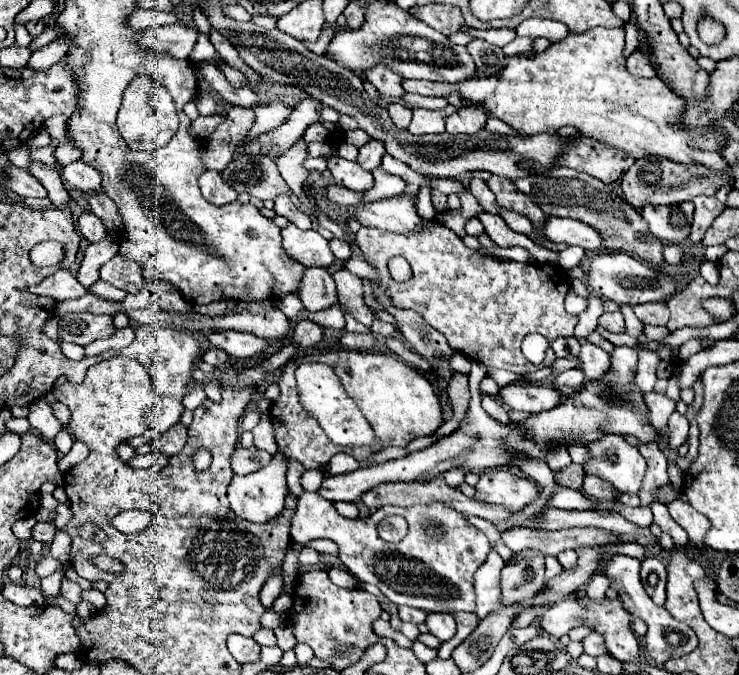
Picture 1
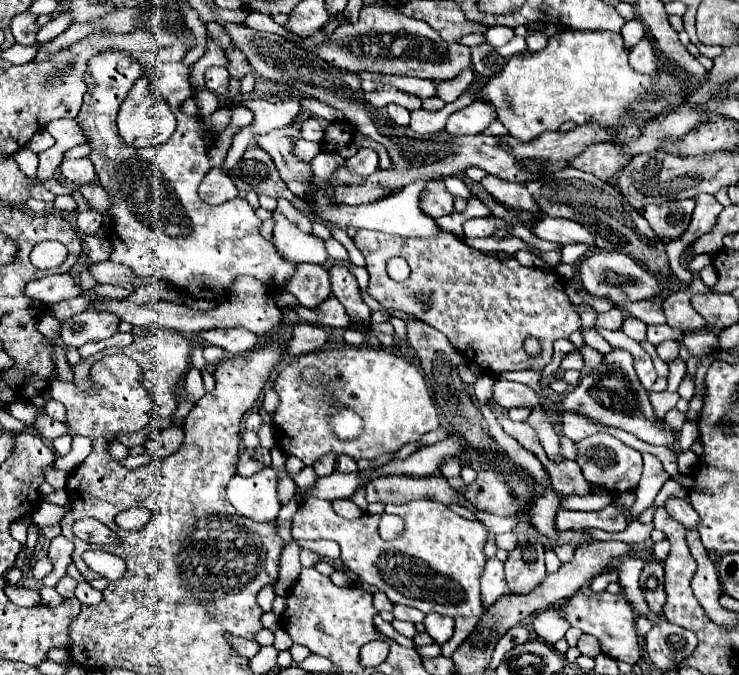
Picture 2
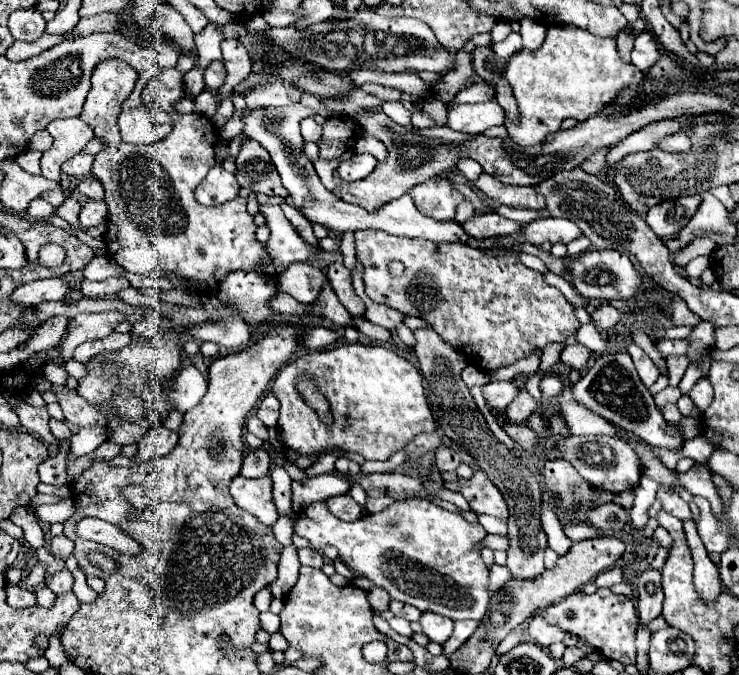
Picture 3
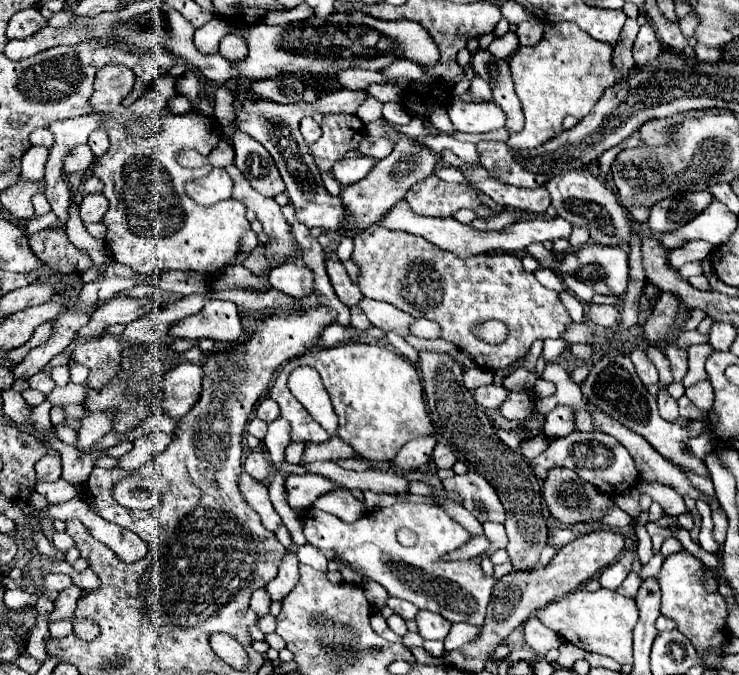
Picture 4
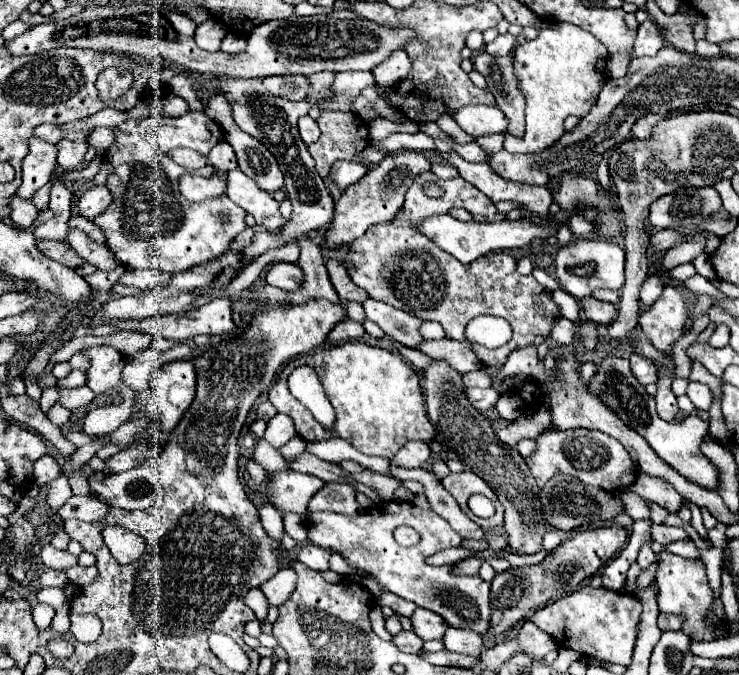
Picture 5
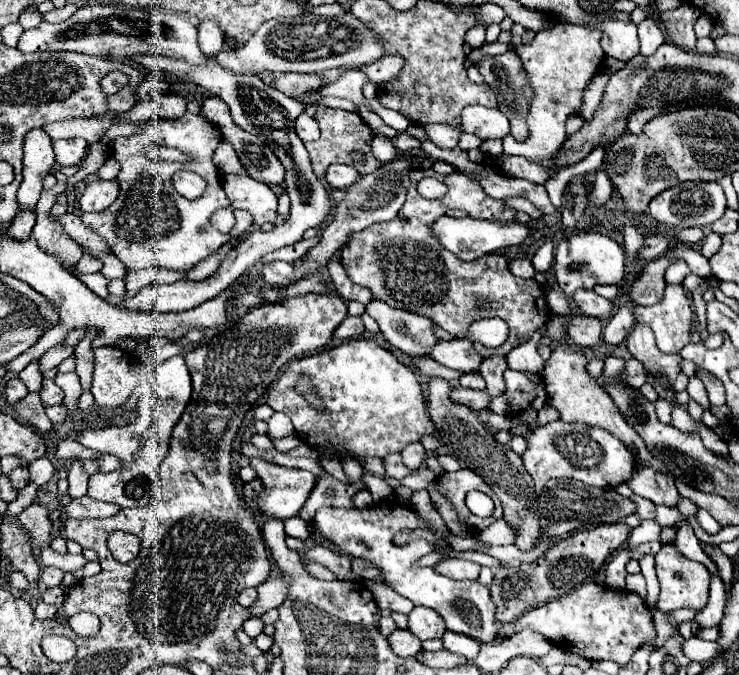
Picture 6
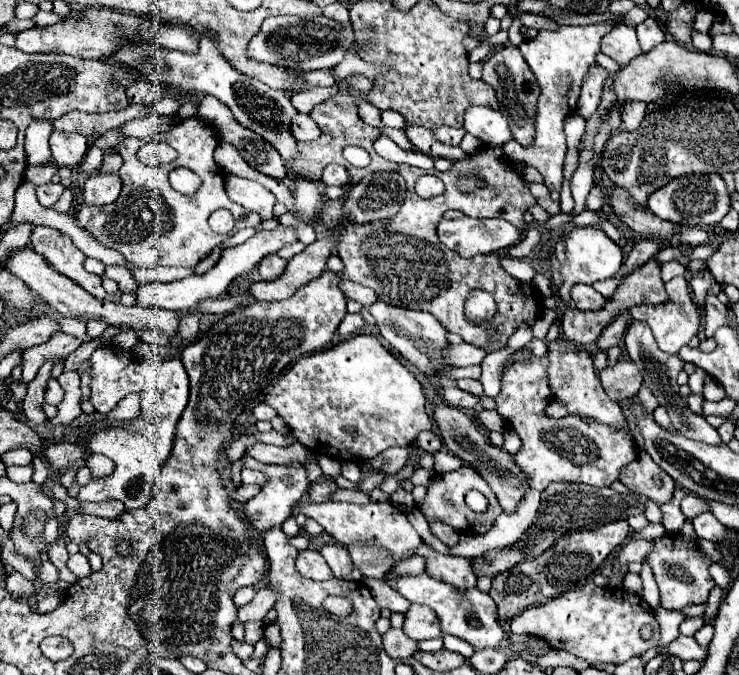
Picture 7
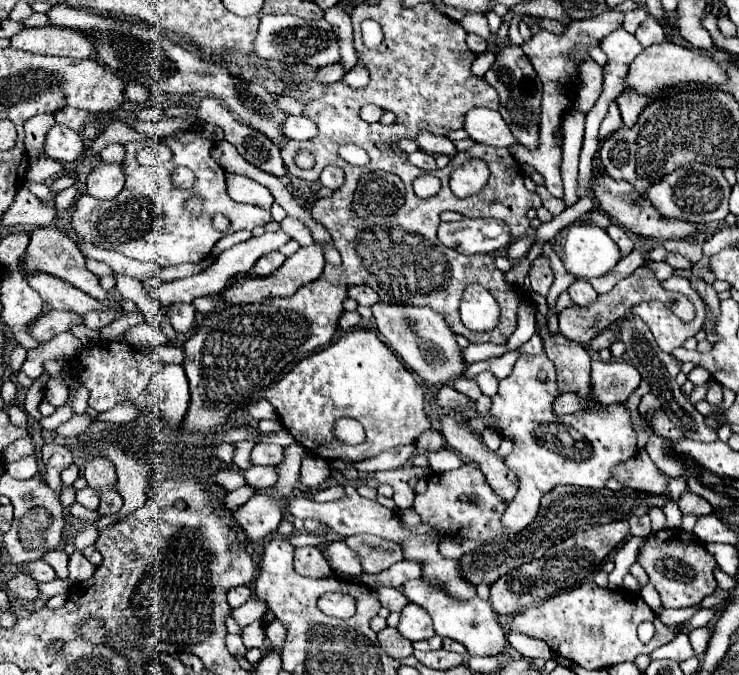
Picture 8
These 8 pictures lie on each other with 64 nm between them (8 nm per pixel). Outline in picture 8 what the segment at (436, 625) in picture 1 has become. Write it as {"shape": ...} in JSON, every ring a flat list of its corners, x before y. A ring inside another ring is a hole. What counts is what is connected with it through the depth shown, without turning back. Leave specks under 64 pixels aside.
{"shape":[[408,602,406,608,400,612,400,622,396,628,410,642,432,638,436,634,432,628,432,618,424,612,424,608,412,602]]}

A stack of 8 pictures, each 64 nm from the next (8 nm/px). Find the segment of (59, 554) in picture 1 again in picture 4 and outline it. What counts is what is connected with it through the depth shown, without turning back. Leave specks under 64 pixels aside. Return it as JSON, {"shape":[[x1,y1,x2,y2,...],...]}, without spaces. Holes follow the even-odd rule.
{"shape":[[56,532,56,534,52,536,52,544,54,544,60,552,68,552,68,548,74,546,74,540,72,540,66,532]]}

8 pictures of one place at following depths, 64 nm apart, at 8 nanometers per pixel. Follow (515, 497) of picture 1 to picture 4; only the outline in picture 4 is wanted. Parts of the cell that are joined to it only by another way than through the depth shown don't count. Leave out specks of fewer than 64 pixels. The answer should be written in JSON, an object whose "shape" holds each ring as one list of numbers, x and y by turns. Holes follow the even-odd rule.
{"shape":[[468,472,468,474,456,474,448,480,442,480,446,492,456,492,462,498,464,508,478,520,478,522,498,522,504,524,504,506,500,504,496,490,478,474,478,472],[476,502,482,502,486,506,486,512,480,512,476,508]]}

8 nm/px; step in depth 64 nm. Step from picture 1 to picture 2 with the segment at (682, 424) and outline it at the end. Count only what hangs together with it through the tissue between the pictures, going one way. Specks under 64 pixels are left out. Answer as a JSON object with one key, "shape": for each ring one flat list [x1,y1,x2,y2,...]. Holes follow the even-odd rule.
{"shape":[[672,408,672,410,668,410,668,412,666,412,664,422,666,422,666,424,670,424,676,432,680,432,682,424,686,422,686,416,684,416,682,412,678,412,678,408]]}

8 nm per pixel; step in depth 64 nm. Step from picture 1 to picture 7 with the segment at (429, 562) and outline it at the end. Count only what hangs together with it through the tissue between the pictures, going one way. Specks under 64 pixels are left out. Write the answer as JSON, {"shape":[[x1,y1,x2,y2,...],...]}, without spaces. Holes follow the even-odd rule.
{"shape":[[300,502,296,506,296,512,314,518,322,528,336,540,342,542,344,546,362,540,370,546,386,548,394,556,394,564,400,560,406,560,414,554,414,550,422,544,418,532,412,528,408,522,406,514,402,508,392,506,392,504,378,504,378,502,368,502,368,504,352,504,352,502,326,502,326,504,310,504,310,502],[420,574,420,576,404,576,404,578,392,578,390,580,392,588,398,588,398,592,408,598,410,602,420,602,426,604,434,610,434,614,438,616,440,624,442,624,442,634,450,634,456,638,466,640,468,644,474,646,474,650,484,650,484,648,498,648,504,640,504,630,498,622,498,614,496,614,496,604,494,600,480,592,478,588,470,590,470,592,460,592,456,588,452,588,450,584,442,582,442,580,434,580,428,574]]}

